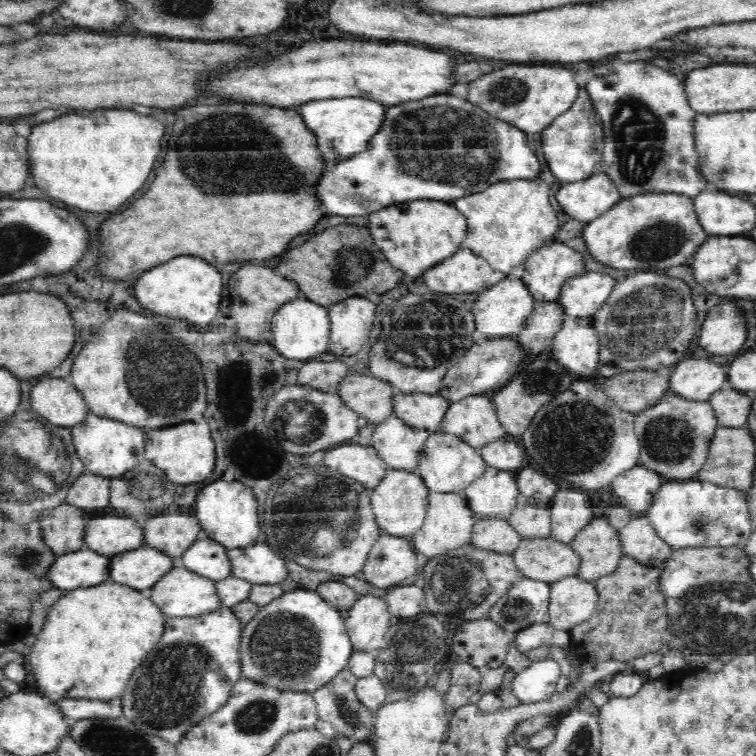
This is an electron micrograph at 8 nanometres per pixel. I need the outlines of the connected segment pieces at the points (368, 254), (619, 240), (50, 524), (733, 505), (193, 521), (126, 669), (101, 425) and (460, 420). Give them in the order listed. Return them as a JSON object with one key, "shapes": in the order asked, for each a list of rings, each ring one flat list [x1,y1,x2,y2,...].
{"shapes":[[[344,224,328,228,306,244,290,250,276,268,276,272,288,276,288,280,298,284,301,297,329,308,356,294,362,288,362,280,366,280,366,276,382,255,383,252,370,238,366,226,358,228,354,224]],[[646,193,627,199,623,197,604,215,587,223,582,238,588,244,587,252,606,266,658,274,671,266,689,265,701,244,706,242,708,236,700,226,694,208,692,198,676,193]],[[63,502,43,511,39,518,44,543,56,556,84,549,84,524,86,515,80,507]],[[696,477,686,480,666,480,653,496,646,510,646,517,656,535,673,549,692,547,738,547,745,545,752,534,752,519,748,495,739,489,726,488]],[[162,512,143,526,145,546,174,559,180,558,202,536,200,521,192,513]],[[111,581,110,584,102,583,64,592,47,614,42,631,26,660,32,665,38,692,56,702,60,699,107,701,112,696,118,696,124,690,132,670,160,642,167,619,150,597,144,597,140,591,128,588,128,585,112,584]],[[89,413,84,422,72,426,70,430,77,455,80,456,88,473,113,479,126,471,131,471,146,459,145,429,140,427,136,428,119,420,110,420,108,417]],[[484,393,450,402,437,431,445,432,448,436,458,436,477,450,506,437,504,427,500,426,496,416,496,407]]]}

